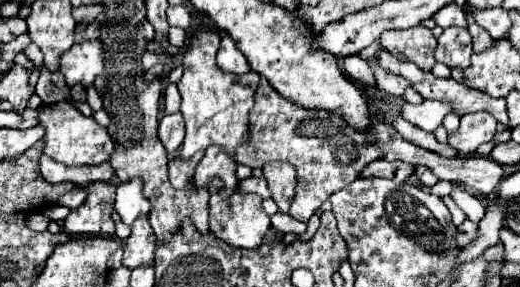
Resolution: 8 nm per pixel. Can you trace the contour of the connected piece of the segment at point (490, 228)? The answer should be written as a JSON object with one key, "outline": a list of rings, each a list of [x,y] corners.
{"outline":[[[492,204],[492,206],[488,206],[484,220],[478,224],[478,226],[480,226],[480,228],[478,228],[478,238],[476,238],[470,246],[466,246],[466,248],[462,248],[462,250],[458,252],[458,260],[460,260],[460,262],[472,260],[472,258],[480,256],[488,246],[494,246],[494,244],[498,242],[498,232],[500,232],[500,228],[502,228],[502,218],[504,218],[504,208],[502,208],[502,204]]]}

